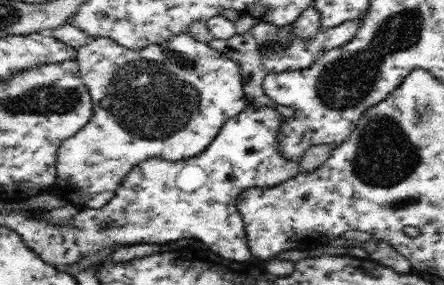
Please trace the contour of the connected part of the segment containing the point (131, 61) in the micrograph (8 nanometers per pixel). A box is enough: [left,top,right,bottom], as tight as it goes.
[52,34,246,210]

